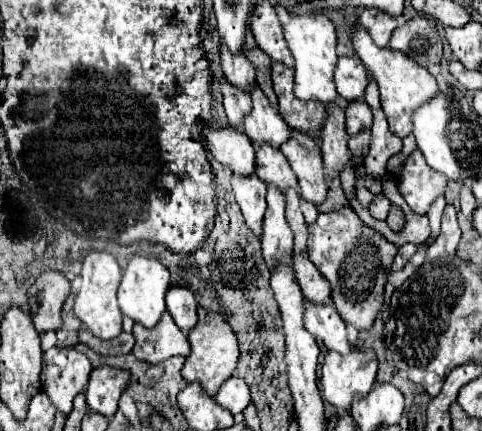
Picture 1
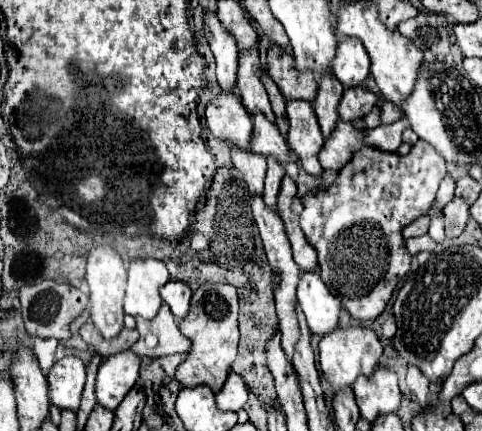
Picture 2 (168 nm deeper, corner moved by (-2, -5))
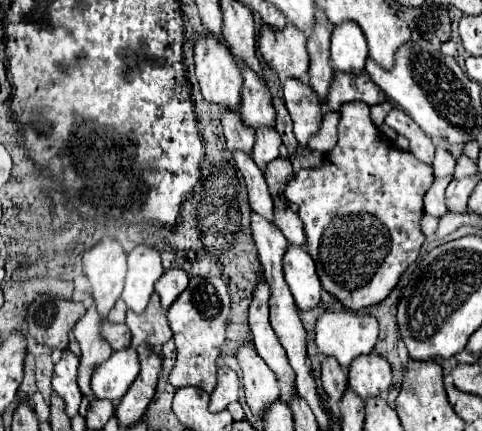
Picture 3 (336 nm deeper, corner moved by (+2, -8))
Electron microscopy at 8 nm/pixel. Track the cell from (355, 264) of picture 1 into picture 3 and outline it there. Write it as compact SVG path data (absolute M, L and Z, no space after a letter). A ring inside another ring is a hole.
M349 102L341 106L339 140L331 152L323 156L321 168L299 170L285 188L285 198L299 206L297 214L305 228L305 248L317 266L323 288L333 294L345 308L363 310L379 304L397 286L401 274L419 256L425 240L421 232L423 196L433 182L433 168L417 160L411 152L399 150L369 118L369 106Z

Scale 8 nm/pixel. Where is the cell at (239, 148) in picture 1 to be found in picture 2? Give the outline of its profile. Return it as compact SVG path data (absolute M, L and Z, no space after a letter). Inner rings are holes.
M221 91L219 99L211 101L205 109L205 119L211 135L229 147L249 149L249 137L253 133L253 119L245 111L241 97Z

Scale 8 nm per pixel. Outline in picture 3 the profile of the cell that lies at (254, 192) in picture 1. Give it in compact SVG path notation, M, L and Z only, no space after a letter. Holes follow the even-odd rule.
M221 112L221 124L223 124L223 132L225 132L225 140L229 150L243 150L247 154L251 154L253 150L253 142L255 142L255 132L253 128L245 128L245 124L241 124L241 114L239 112Z

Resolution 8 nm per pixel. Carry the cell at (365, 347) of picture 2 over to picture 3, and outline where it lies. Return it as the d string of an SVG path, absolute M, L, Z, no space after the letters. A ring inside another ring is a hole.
M325 310L317 320L317 348L327 356L335 356L341 366L349 366L359 354L369 354L377 342L377 320L365 312L351 310Z

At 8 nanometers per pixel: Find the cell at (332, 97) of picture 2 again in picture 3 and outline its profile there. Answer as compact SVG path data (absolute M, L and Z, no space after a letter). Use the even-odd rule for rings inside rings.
M315 22L313 36L307 38L309 84L323 102L327 98L333 80L333 66L329 62L329 38L331 38L331 30L319 22Z

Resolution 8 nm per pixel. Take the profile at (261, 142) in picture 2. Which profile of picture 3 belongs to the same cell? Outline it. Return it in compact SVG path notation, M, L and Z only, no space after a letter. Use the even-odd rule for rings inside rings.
M243 64L243 88L241 88L241 116L243 122L251 128L273 126L275 108L271 102L271 94L267 90L267 82L257 76L249 66Z

